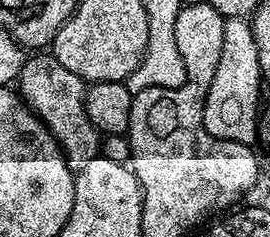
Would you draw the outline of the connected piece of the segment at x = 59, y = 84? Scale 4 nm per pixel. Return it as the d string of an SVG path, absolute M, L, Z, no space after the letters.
M37 53L26 58L19 76L19 94L25 100L65 152L70 164L80 165L93 158L99 151L99 132L85 112L86 80L79 78L71 69L63 69L51 53Z

